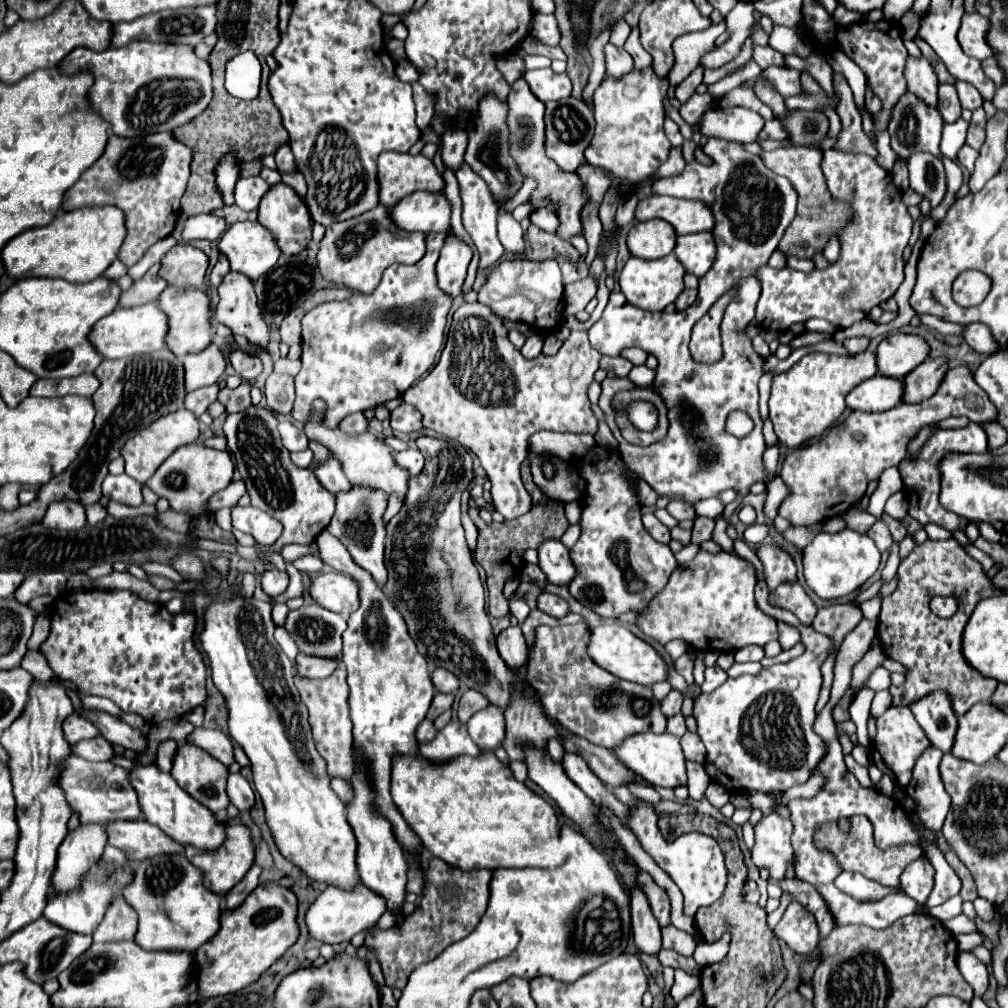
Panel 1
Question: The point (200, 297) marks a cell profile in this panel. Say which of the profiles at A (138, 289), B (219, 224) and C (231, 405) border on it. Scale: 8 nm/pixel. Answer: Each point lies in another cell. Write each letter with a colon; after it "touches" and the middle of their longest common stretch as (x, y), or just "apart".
A: touches (161, 292)
B: apart
C: apart

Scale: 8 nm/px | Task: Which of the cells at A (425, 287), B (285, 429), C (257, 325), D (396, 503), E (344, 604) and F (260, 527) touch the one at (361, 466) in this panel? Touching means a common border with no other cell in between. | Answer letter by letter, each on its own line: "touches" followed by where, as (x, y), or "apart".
A: touches (322, 414)
B: touches (305, 434)
C: apart
D: touches (397, 493)
E: apart
F: apart

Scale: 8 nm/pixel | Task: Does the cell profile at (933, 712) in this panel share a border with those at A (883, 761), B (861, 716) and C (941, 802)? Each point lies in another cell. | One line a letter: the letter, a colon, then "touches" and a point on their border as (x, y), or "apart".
A: touches (920, 725)
B: apart
C: touches (937, 748)

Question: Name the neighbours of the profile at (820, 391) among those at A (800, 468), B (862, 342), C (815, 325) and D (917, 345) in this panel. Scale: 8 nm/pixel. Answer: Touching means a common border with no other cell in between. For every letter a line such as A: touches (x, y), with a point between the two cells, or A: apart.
A: touches (814, 439)
B: touches (857, 352)
C: apart
D: touches (876, 361)

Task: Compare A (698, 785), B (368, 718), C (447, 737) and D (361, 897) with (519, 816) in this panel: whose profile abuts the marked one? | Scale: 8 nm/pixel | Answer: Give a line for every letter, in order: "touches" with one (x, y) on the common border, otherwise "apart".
A: apart
B: touches (393, 800)
C: touches (449, 759)
D: apart

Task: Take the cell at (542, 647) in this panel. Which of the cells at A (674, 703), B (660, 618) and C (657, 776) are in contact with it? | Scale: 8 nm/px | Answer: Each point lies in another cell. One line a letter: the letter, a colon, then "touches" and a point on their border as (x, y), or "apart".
A: touches (661, 710)
B: apart
C: touches (637, 732)

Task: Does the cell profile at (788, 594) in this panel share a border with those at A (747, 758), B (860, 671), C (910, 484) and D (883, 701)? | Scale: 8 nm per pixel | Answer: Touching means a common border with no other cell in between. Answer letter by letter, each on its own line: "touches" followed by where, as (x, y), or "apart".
A: touches (800, 619)
B: apart
C: apart
D: apart

